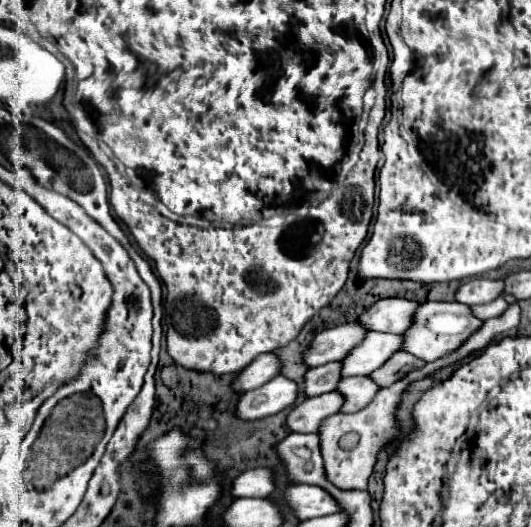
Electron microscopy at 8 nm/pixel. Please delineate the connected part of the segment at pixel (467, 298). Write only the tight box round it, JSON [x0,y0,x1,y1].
[455,279,503,305]

